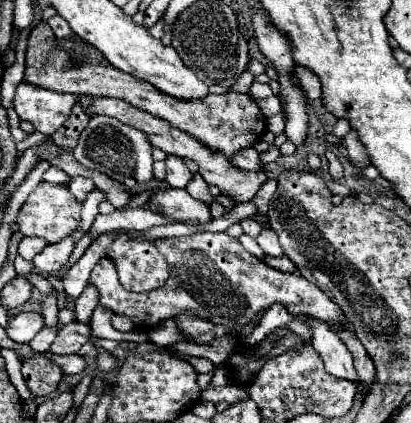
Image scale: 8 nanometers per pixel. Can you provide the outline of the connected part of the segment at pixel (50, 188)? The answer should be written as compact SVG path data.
M41 182L27 198L27 202L21 206L17 222L19 230L25 236L41 236L49 242L59 242L63 240L69 232L73 232L79 224L79 214L81 214L81 204L75 202L71 190L65 184L47 184Z

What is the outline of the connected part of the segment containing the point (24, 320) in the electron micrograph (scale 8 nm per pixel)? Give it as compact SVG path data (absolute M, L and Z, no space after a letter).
M21 314L9 320L5 332L13 342L29 344L41 328L43 328L43 318L39 314Z

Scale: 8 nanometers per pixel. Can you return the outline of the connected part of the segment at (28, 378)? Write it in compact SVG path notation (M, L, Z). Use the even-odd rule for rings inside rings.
M35 356L25 360L21 366L21 374L35 398L49 396L63 378L63 370L47 356Z

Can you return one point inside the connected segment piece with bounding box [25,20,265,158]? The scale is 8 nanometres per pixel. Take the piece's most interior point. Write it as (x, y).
(228, 122)

